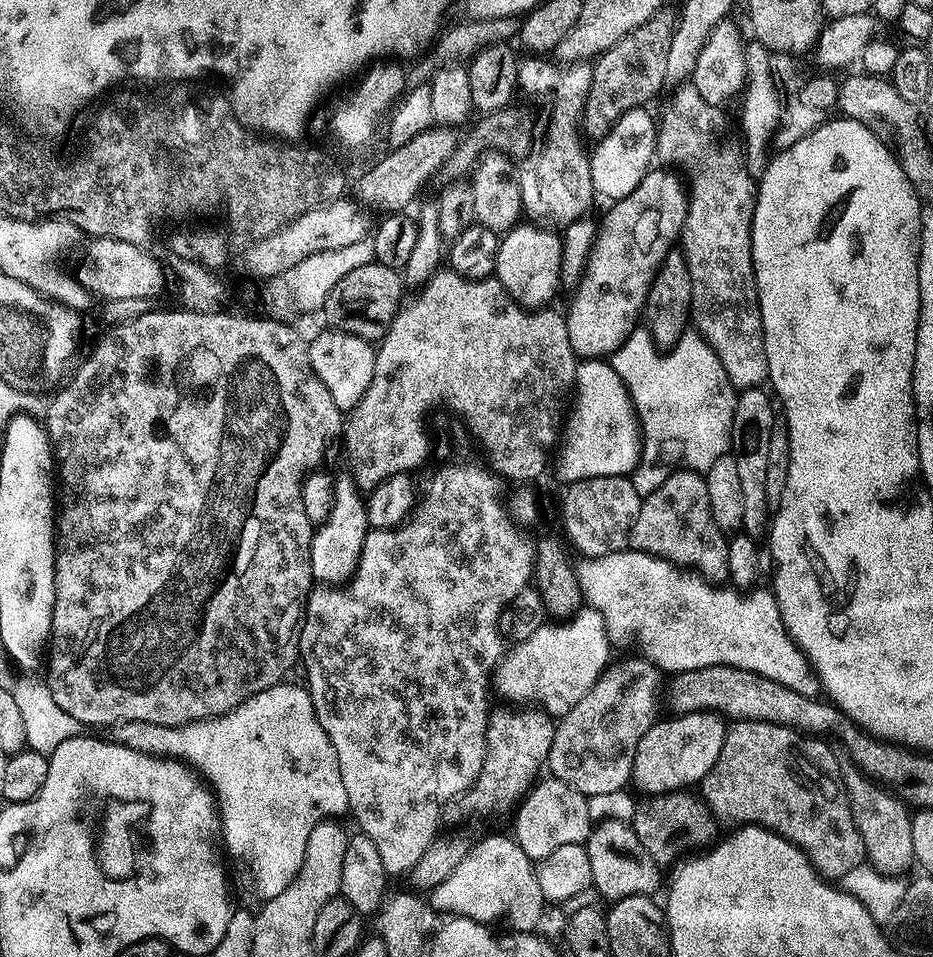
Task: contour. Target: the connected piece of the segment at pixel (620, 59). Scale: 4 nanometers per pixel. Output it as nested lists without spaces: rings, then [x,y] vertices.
[[[661,10],[654,13],[642,26],[630,30],[610,50],[603,52],[591,65],[591,85],[587,94],[583,119],[592,128],[599,124],[611,126],[616,119],[629,108],[647,105],[651,96],[656,96],[669,79],[666,70],[666,54],[670,50],[670,42],[674,38],[674,30],[678,16],[675,11]]]

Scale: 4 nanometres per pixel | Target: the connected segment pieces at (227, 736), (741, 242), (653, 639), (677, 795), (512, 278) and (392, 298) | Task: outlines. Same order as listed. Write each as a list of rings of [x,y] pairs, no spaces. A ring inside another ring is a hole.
[[[281,682],[275,684],[273,688],[266,689],[265,692],[255,692],[253,696],[246,698],[234,710],[230,710],[226,714],[215,718],[196,720],[193,724],[162,726],[161,724],[146,722],[145,720],[121,720],[115,729],[115,732],[117,731],[115,739],[122,746],[126,746],[130,750],[138,750],[142,754],[181,761],[191,766],[203,777],[207,787],[214,793],[220,825],[222,827],[223,847],[227,851],[229,848],[234,855],[241,856],[246,863],[252,866],[252,872],[256,875],[256,886],[261,901],[278,898],[278,894],[282,894],[282,890],[286,890],[286,886],[290,886],[290,882],[294,882],[298,870],[302,870],[302,858],[306,858],[306,842],[310,842],[310,830],[314,830],[316,824],[321,823],[326,817],[329,817],[326,815],[330,812],[342,812],[342,814],[348,812],[346,786],[342,786],[342,774],[338,770],[338,754],[334,754],[334,746],[330,742],[330,738],[326,734],[326,730],[322,730],[322,726],[318,722],[316,711],[312,705],[312,696],[308,692],[307,687],[300,685],[299,688],[296,684],[288,683]]]
[[[680,86],[676,97],[669,102],[664,117],[659,117],[656,155],[661,165],[679,170],[682,176],[684,171],[688,213],[684,219],[684,229],[680,231],[678,248],[684,253],[686,266],[690,270],[691,323],[695,331],[714,350],[714,354],[718,354],[726,374],[732,380],[733,388],[743,390],[763,385],[768,380],[760,291],[756,289],[756,267],[752,261],[752,223],[758,180],[747,172],[745,149],[737,133],[736,136],[732,133],[727,118],[716,117],[712,112],[715,112],[713,105],[704,100],[695,86]]]
[[[626,550],[608,552],[608,572],[592,572],[591,566],[584,564],[579,565],[576,573],[587,607],[602,614],[609,645],[637,648],[635,651],[641,657],[664,674],[725,664],[770,678],[790,690],[798,690],[798,694],[815,697],[821,695],[822,689],[816,673],[812,671],[811,664],[800,648],[788,636],[780,607],[771,591],[741,594],[735,587],[717,586],[669,560],[663,560],[661,556],[651,556],[650,553],[639,550],[624,551]]]
[[[688,790],[657,792],[644,798],[644,801],[640,800],[636,805],[636,812],[630,819],[632,829],[634,834],[638,834],[638,842],[646,846],[650,858],[654,858],[654,862],[658,865],[667,866],[672,863],[675,865],[689,854],[717,843],[716,817],[699,795],[691,796],[690,793]]]
[[[521,222],[501,235],[494,276],[510,294],[510,298],[514,298],[521,308],[539,310],[553,303],[552,299],[560,288],[560,267],[564,264],[564,248],[556,236],[559,235],[555,231],[539,227],[531,222]]]
[[[370,263],[350,270],[344,278],[339,278],[325,299],[322,315],[338,332],[349,332],[369,342],[384,339],[388,327],[394,322],[397,312],[405,299],[406,285],[401,273],[385,264]]]

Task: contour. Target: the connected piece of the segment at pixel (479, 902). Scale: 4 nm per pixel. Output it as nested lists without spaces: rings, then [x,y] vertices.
[[[500,834],[474,842],[460,864],[431,889],[428,901],[438,914],[468,917],[480,923],[490,924],[508,916],[517,932],[535,931],[546,907],[534,862],[513,837]]]

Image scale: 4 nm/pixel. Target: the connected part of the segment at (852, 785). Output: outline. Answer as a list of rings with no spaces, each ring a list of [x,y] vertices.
[[[856,774],[852,781],[847,781],[846,791],[852,817],[864,843],[867,863],[877,872],[881,872],[883,876],[894,877],[899,877],[904,874],[900,872],[906,871],[910,866],[913,867],[916,855],[914,854],[914,838],[910,838],[912,816],[909,805],[863,774]]]

